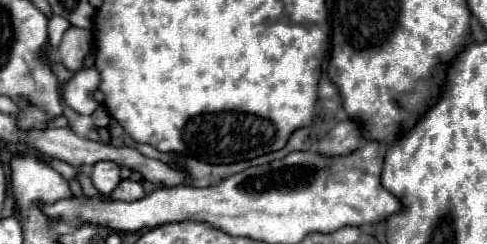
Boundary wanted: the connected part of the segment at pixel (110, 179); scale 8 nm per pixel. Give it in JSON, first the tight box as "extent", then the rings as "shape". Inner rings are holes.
{"extent":[92,161,120,197],"shape":[[[112,161],[94,163],[94,167],[92,167],[92,183],[102,195],[110,197],[112,189],[120,183],[120,167],[116,163],[112,163]]]}

